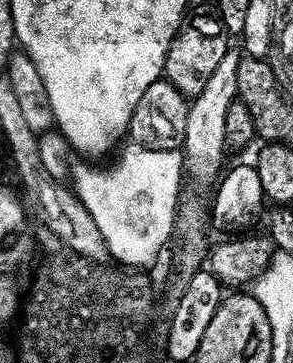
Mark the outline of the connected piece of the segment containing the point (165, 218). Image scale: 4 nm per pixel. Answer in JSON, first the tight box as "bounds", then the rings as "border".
{"bounds":[72,147,184,269],"border":[[[124,147],[115,167],[94,171],[93,162],[82,161],[79,167],[77,164],[72,189],[96,221],[109,256],[126,269],[150,269],[174,231],[174,210],[180,207],[178,186],[184,183],[182,152]]]}

